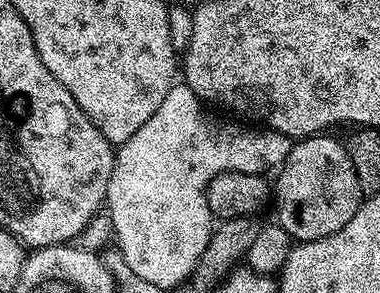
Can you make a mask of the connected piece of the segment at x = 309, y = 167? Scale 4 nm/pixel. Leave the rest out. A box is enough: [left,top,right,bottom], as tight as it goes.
[276,133,364,243]

